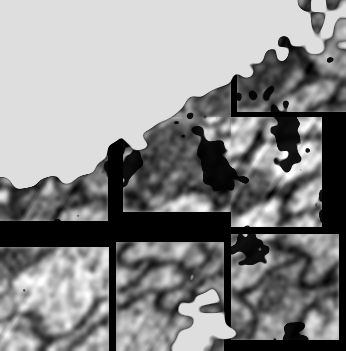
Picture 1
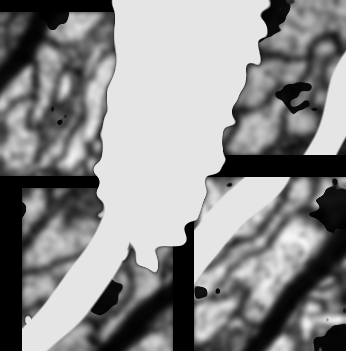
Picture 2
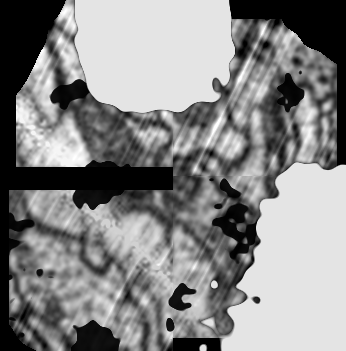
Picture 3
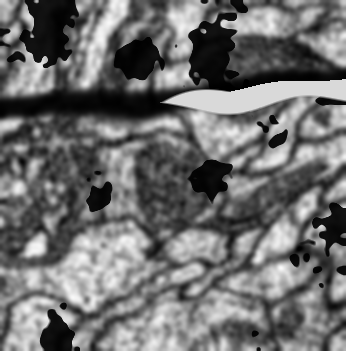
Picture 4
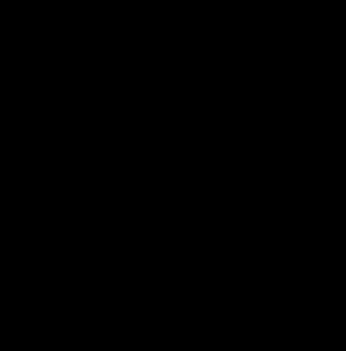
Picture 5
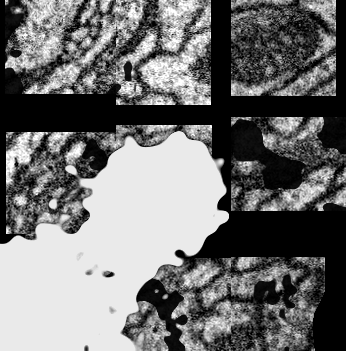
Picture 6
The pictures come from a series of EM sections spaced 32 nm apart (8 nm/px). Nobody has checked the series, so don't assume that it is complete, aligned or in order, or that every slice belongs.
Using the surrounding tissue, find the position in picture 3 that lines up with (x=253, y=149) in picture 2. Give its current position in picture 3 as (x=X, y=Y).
(x=77, y=146)

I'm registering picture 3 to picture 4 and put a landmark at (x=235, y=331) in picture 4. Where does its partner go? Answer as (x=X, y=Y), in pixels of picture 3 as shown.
(x=33, y=260)

